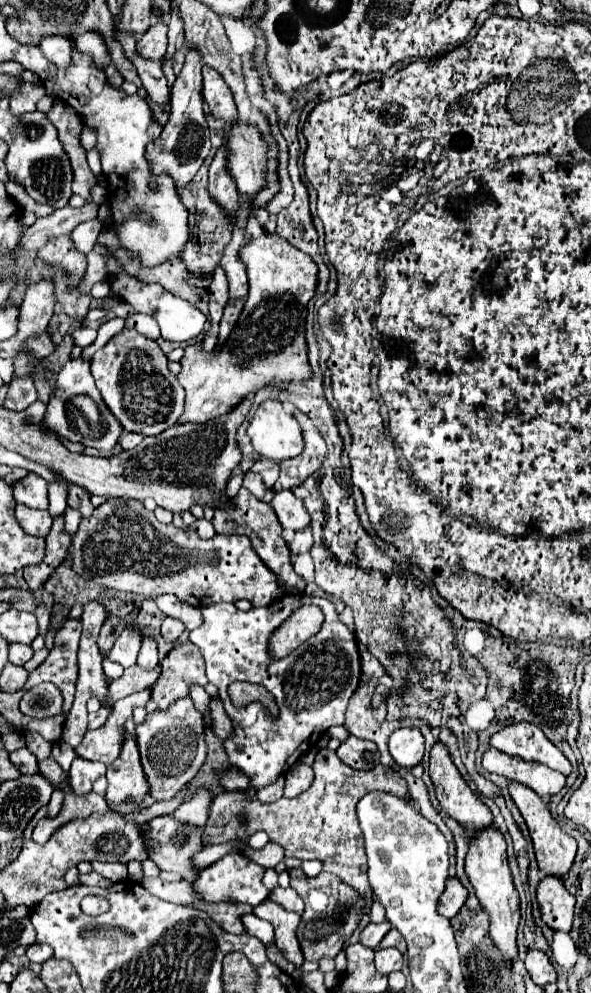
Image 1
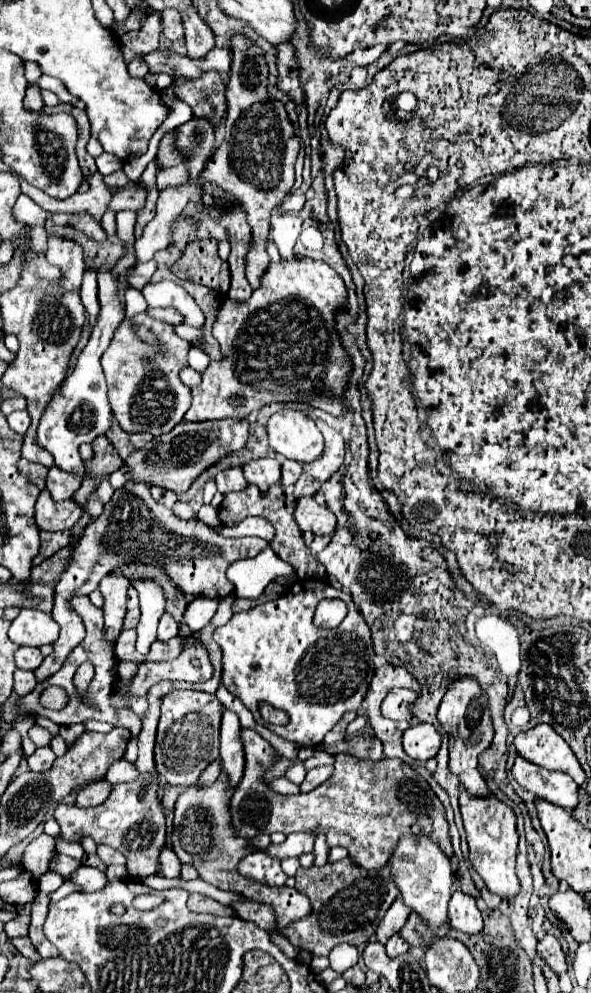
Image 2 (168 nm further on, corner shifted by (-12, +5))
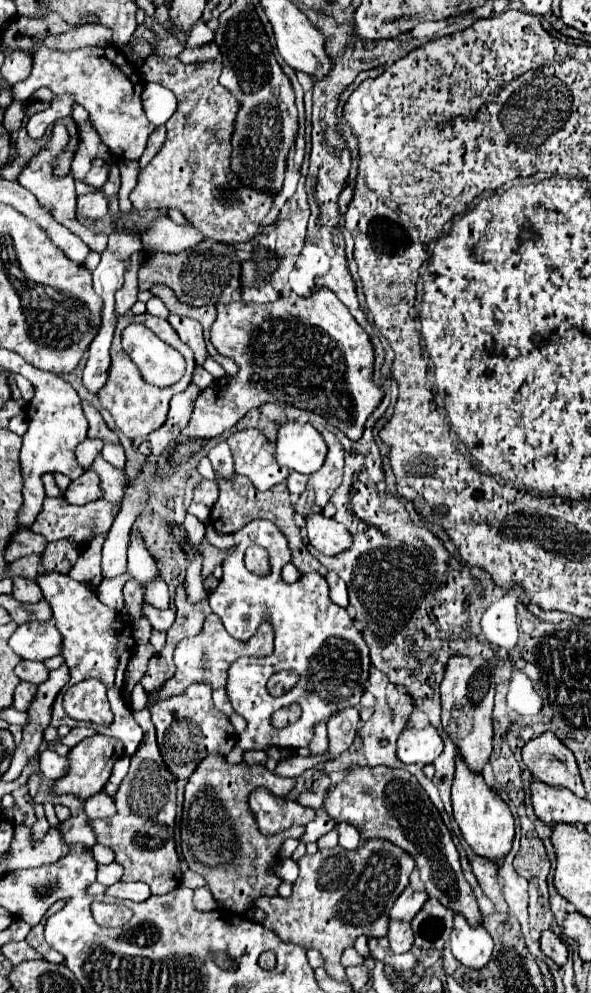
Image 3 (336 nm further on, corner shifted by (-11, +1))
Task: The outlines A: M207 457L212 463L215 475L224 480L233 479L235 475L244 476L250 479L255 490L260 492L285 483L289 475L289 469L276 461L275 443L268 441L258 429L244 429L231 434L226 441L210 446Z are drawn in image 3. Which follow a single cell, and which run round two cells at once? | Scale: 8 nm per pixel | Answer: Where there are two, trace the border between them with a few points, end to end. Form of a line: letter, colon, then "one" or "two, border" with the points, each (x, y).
A: two, border (226, 440), (230, 448), (235, 474)

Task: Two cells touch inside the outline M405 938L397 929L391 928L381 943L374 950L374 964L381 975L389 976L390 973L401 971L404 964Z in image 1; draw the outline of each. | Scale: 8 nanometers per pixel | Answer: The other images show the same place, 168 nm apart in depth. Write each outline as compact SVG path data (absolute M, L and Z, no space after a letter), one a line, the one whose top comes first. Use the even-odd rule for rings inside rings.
M391 928L389 933L385 935L381 943L377 945L376 950L383 948L395 948L398 949L399 952L405 953L405 938L401 936L401 933L397 932L397 929Z
M395 948L374 950L374 964L381 975L401 971L404 964L404 955Z

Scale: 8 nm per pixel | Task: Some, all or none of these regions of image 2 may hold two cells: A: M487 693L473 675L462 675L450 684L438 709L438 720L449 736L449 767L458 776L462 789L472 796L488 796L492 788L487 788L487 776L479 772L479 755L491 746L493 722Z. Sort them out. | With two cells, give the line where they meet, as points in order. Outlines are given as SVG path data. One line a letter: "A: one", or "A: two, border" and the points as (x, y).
A: one

